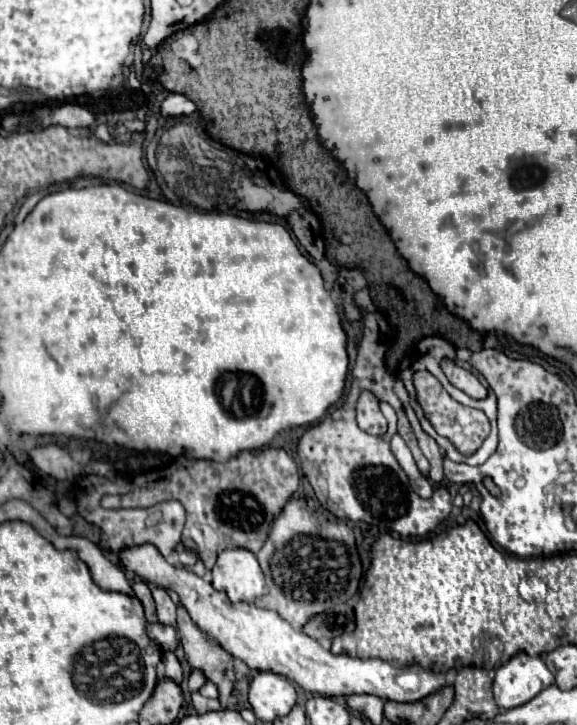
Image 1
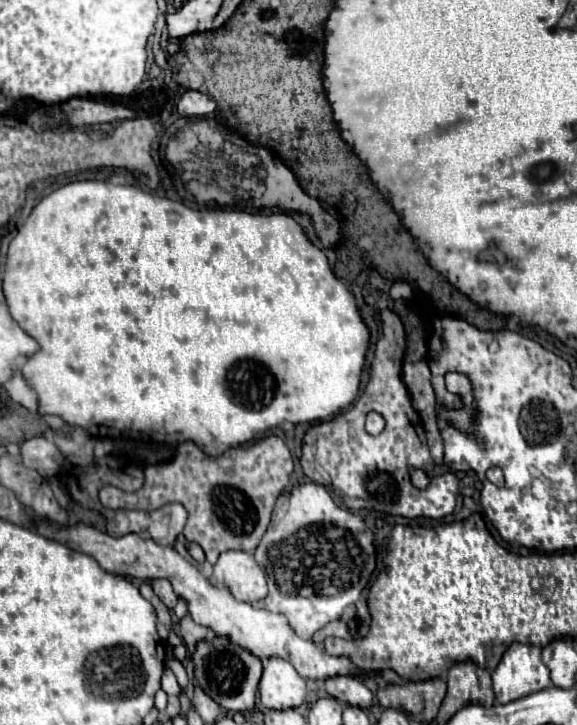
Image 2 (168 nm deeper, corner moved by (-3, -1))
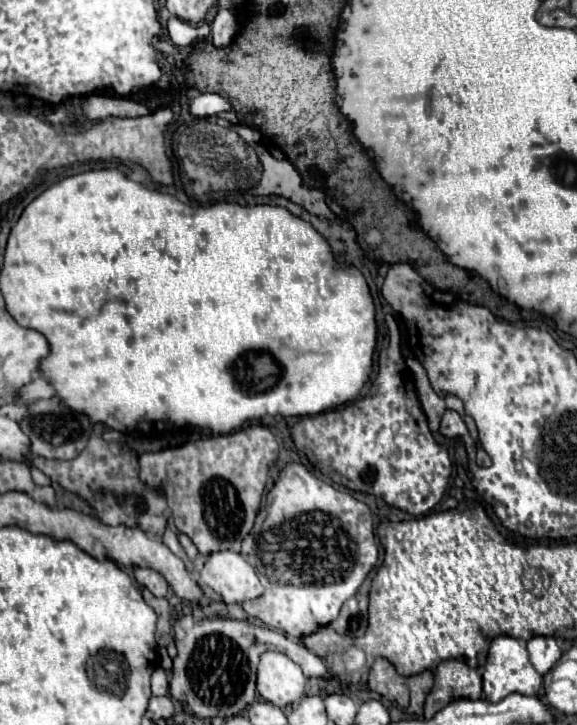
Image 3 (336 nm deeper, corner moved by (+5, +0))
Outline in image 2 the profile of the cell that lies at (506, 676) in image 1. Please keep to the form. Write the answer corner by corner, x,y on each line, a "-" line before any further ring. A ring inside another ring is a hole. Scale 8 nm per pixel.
511,643
493,673
497,703
511,703
549,685
549,671
541,661
541,649
535,645

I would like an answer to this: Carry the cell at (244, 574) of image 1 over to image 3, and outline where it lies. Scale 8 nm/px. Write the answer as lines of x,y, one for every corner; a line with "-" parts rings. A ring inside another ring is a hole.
233,550
213,552
207,558
199,576
199,586
225,604
241,604
263,594
263,586
251,564

